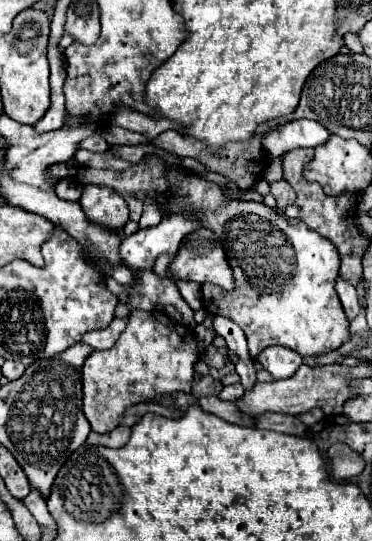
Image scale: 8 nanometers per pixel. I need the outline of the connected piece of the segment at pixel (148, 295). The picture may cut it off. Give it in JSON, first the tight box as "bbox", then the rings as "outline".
{"bbox":[128,270,194,328],"outline":[[[150,270],[138,272],[140,276],[140,286],[134,288],[132,298],[128,308],[144,308],[144,310],[154,310],[156,306],[166,306],[172,304],[184,318],[186,318],[186,326],[194,328],[194,312],[192,308],[186,304],[186,300],[180,296],[176,282],[170,278],[160,278]]]}

